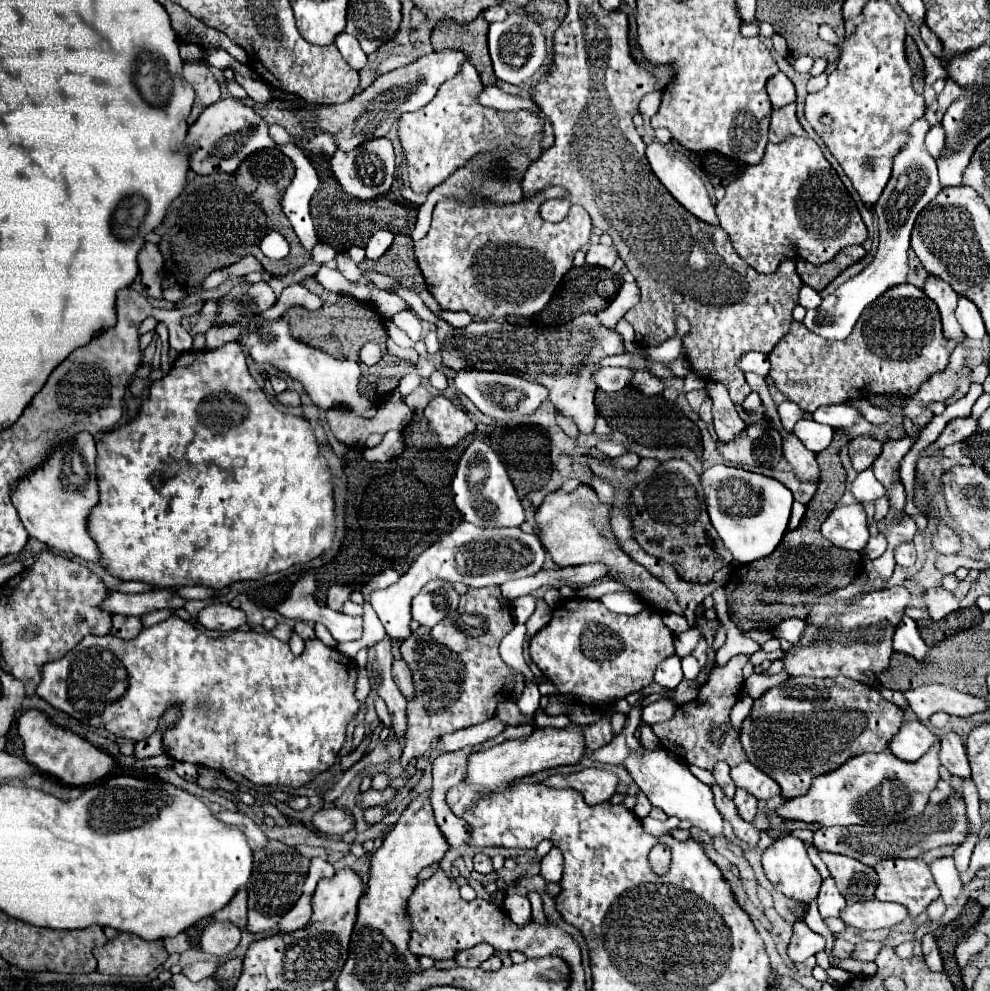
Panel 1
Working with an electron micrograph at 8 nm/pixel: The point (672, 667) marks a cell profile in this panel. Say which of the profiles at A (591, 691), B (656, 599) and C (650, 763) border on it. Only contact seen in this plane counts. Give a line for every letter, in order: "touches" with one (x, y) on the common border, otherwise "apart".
A: touches (659, 663)
B: apart
C: apart

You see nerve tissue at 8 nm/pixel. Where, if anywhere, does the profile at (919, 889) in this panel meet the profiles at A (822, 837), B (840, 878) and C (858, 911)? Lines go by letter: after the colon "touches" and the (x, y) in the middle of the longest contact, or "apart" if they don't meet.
A: touches (897, 857)
B: touches (877, 881)
C: touches (895, 902)

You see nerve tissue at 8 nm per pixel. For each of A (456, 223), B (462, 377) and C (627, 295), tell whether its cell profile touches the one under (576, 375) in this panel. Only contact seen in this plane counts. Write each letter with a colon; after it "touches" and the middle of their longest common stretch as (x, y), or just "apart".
A: touches (491, 319)
B: touches (509, 373)
C: touches (601, 323)

